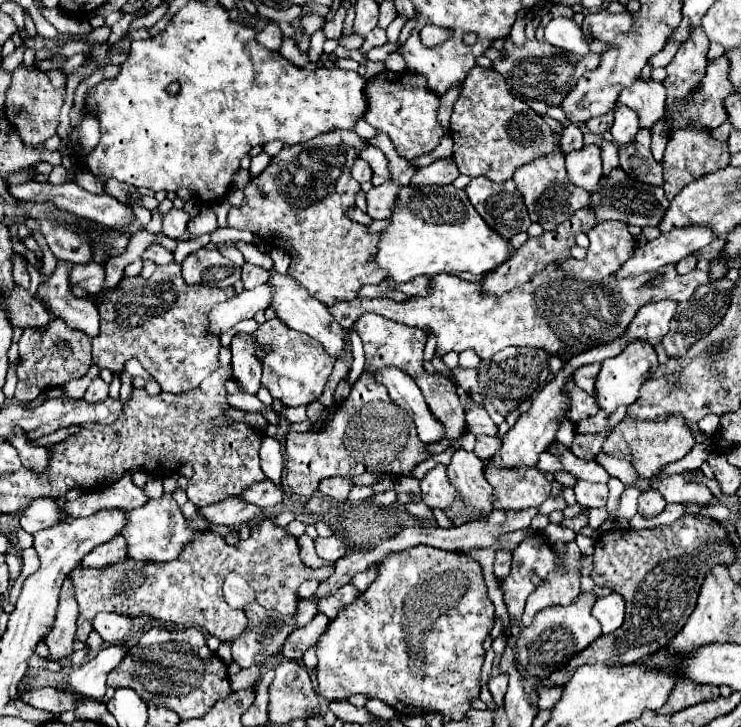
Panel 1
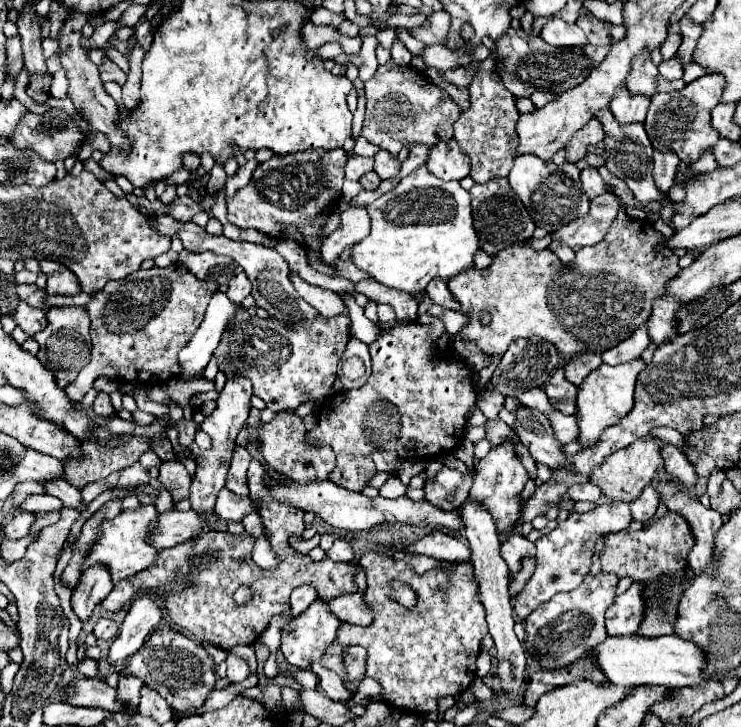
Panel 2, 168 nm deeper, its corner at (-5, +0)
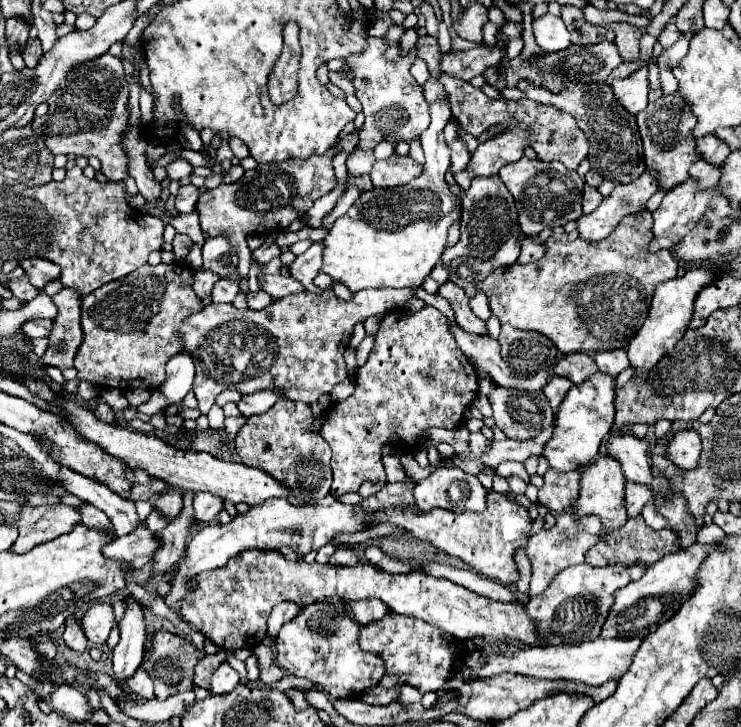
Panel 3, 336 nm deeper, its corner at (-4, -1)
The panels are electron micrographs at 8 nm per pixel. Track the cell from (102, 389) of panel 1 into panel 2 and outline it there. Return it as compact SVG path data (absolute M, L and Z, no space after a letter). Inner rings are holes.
M98 392L96 400L94 400L94 404L92 404L92 410L94 410L98 416L102 416L102 418L112 416L112 414L114 414L114 406L112 406L112 402L110 402L110 396L108 396L106 392Z

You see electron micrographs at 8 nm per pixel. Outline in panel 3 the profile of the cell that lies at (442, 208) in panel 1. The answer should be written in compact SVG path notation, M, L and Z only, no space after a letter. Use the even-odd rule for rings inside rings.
M449 101L429 103L431 125L423 131L421 145L425 153L425 171L419 179L413 179L409 185L393 187L393 189L371 189L361 193L361 197L349 207L349 211L333 223L323 243L323 267L333 283L343 283L351 293L361 289L381 289L381 287L419 287L423 279L431 273L431 269L441 261L447 231L451 221L461 217L461 205L449 191L445 183L445 171L449 169L449 147L443 141L443 129L451 121L451 105Z

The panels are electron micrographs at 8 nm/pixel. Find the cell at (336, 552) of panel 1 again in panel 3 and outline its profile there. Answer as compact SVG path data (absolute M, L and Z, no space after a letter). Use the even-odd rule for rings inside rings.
M337 547L335 553L331 555L329 563L331 565L341 565L341 567L351 567L351 565L357 565L359 559L357 559L357 553L351 547Z

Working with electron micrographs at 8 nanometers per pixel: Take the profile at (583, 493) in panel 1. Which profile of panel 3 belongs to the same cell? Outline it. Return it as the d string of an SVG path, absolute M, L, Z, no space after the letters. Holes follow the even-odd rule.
M579 470L566 473L547 471L543 475L543 487L539 489L537 503L547 507L551 513L561 514L569 511L573 501L579 495Z

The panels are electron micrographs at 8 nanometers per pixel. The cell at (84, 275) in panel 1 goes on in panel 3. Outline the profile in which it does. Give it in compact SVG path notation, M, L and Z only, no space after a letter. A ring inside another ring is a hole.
M33 257L33 259L23 259L21 267L25 269L25 273L29 275L31 285L35 285L37 289L43 289L51 279L59 277L59 265L41 259L41 257Z

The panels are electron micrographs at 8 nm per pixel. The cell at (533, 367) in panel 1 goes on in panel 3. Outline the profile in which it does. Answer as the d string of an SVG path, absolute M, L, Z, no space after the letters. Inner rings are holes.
M505 323L501 325L499 343L503 361L517 375L529 377L557 363L557 347L549 337L537 331L521 331Z

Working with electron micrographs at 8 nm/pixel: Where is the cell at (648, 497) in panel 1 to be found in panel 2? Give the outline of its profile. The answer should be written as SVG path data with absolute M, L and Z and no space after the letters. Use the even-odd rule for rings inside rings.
M646 486L640 494L640 498L636 498L632 504L630 504L630 510L632 510L632 518L636 522L648 522L654 514L656 514L656 508L660 504L660 496L658 492L652 488L652 486Z

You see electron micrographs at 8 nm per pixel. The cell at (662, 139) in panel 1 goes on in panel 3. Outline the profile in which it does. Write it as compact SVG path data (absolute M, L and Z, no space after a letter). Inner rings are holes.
M647 173L627 185L617 183L597 211L579 219L579 237L587 239L589 243L609 237L625 215L645 209L645 203L655 191L659 191L659 187L655 187L655 179L651 179Z

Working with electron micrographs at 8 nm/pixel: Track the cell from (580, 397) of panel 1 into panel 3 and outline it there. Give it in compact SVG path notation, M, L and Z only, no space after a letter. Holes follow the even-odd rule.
M553 375L553 377L549 379L549 383L543 387L543 393L545 393L545 397L549 399L549 403L551 403L553 411L557 411L557 409L559 409L559 403L561 403L561 399L565 399L567 391L571 389L571 385L573 385L573 383L571 383L569 379Z

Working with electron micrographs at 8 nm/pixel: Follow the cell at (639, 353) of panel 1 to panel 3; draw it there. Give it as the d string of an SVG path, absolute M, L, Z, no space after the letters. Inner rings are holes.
M597 371L591 379L587 379L581 385L573 385L567 391L567 395L555 415L553 435L545 443L543 453L541 453L547 459L551 469L561 471L561 473L575 471L575 469L589 465L595 459L599 445L609 435L613 419L615 419L615 405L613 405L615 387L613 387L613 383L615 383L615 379L611 379L609 375L599 375L599 371Z

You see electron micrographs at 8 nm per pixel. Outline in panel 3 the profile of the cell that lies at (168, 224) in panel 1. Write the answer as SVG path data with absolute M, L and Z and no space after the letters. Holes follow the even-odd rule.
M183 183L179 187L179 193L175 197L175 207L179 213L193 213L195 211L195 203L199 199L199 189L193 187L191 183Z

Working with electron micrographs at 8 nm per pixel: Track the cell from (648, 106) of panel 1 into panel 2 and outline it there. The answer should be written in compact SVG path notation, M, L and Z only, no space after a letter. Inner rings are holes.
M644 54L644 58L636 58L636 62L632 64L632 76L628 76L626 82L630 94L644 94L648 98L658 94L658 68L648 58L650 56Z

